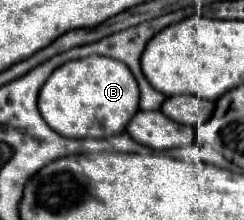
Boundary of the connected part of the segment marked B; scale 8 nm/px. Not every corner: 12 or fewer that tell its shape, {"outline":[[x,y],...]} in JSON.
{"outline":[[70,60],[38,110],[68,138],[116,136],[138,110],[124,62]]}

